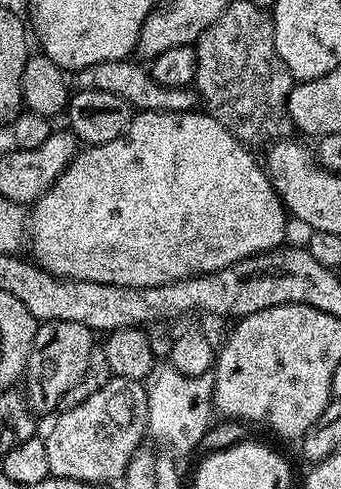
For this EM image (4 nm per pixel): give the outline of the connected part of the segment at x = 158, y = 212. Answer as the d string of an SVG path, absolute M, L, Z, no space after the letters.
M203 110L190 112L141 112L133 115L128 123L128 129L118 138L105 144L94 144L77 151L76 156L66 166L66 170L46 190L44 196L39 196L30 208L30 248L31 259L50 274L61 276L67 280L85 280L86 282L102 282L127 288L149 288L162 286L170 282L185 280L191 276L204 276L208 272L217 272L226 266L234 266L234 262L242 262L251 256L269 252L285 243L284 231L288 228L289 217L283 200L276 192L268 178L267 171L259 159L251 156L249 145L239 140L222 122L218 122Z

